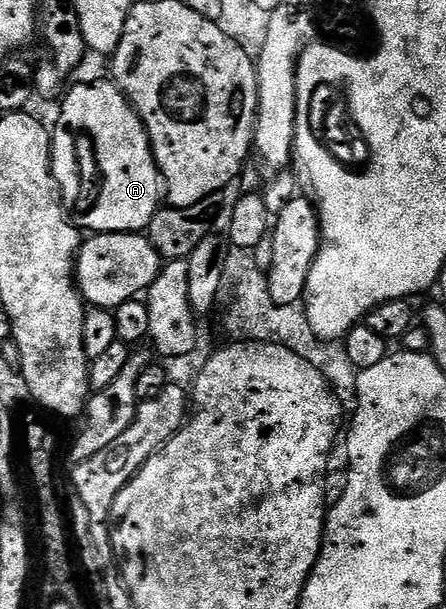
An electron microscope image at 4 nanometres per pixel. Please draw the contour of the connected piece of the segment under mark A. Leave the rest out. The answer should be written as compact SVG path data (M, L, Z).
M107 81L84 82L76 87L73 85L63 95L64 103L60 106L58 117L69 125L92 130L92 138L96 138L96 150L100 150L100 166L104 166L104 178L108 178L108 182L104 182L104 198L100 198L100 206L96 206L96 210L84 218L84 222L88 222L88 232L144 232L156 211L161 209L162 179L144 121L115 81Z

